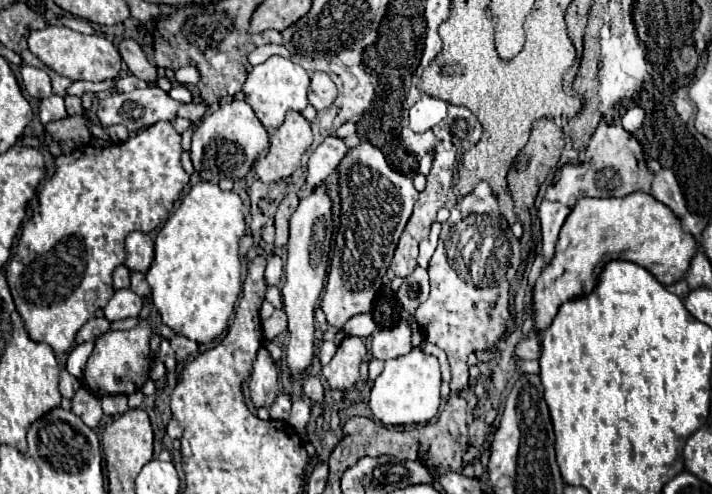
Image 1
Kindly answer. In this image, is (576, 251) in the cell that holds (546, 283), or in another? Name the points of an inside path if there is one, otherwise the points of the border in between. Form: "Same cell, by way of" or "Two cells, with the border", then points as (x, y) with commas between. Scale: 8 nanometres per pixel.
Same cell, by way of (557, 264)

